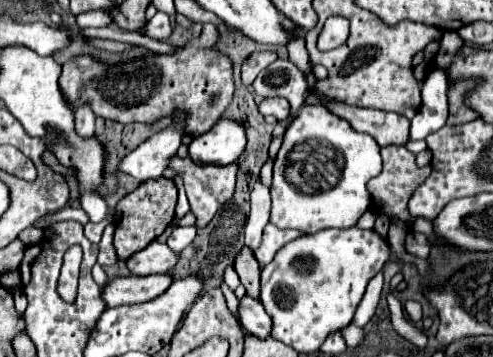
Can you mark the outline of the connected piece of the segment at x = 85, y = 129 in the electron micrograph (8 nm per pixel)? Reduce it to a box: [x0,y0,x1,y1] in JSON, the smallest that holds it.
[75,106,95,138]

